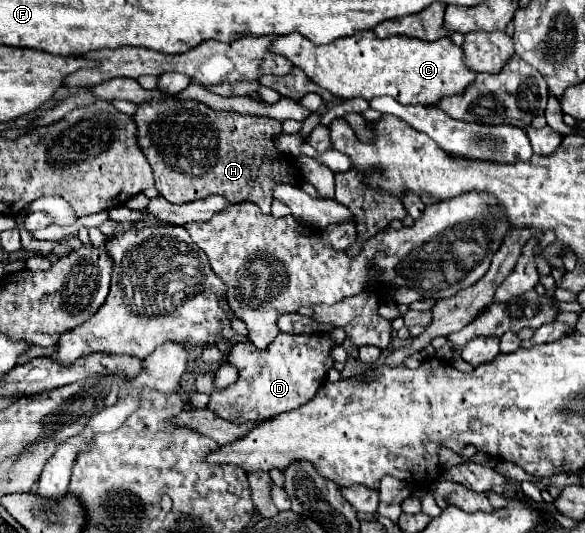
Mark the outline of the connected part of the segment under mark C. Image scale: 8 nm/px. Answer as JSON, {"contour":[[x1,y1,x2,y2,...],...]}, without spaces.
{"contour":[[368,29,314,47,300,33,290,33,276,37,270,51,290,59,290,63,300,67,316,85,340,99,364,97,370,101,376,95,390,95,402,105,434,105,442,97,460,95,476,77,476,73,464,65,462,49,448,37,438,41,422,41,406,35,378,39,374,31]]}

